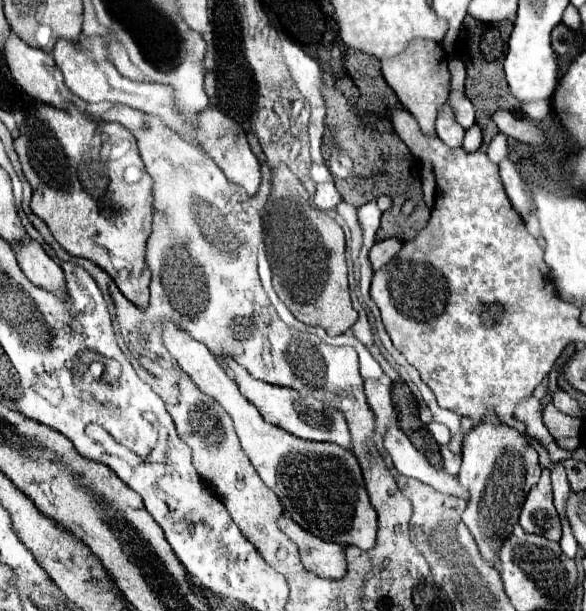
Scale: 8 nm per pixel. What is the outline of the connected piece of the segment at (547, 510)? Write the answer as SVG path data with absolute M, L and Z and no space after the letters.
M547 472L547 476L541 474L541 480L531 488L531 492L523 504L519 524L523 526L525 532L541 534L555 542L561 538L561 518L553 506L549 472Z

